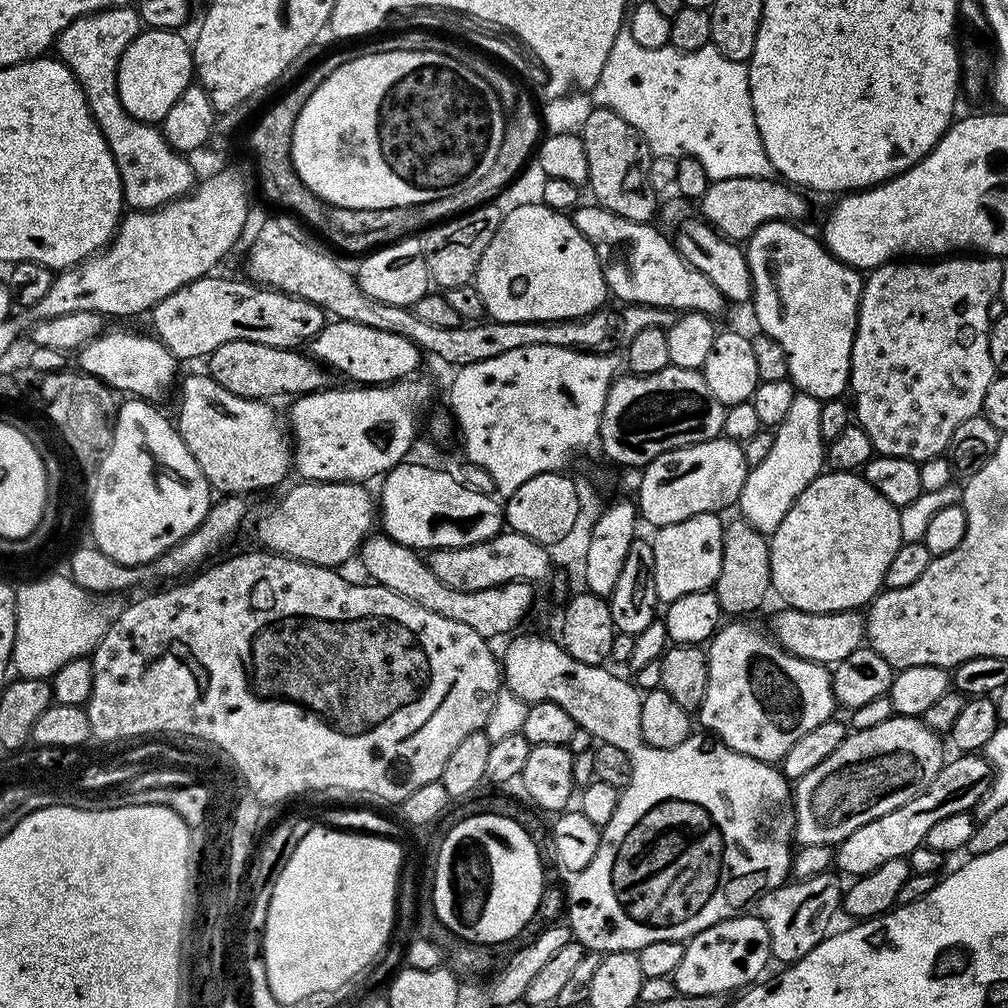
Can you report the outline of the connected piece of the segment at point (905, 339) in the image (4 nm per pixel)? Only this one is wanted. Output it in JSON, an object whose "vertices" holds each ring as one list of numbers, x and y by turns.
{"vertices":[[956,254,951,258,940,258,935,262,889,262,880,265,879,268,871,269,867,273,866,279,863,281,863,292,860,300,860,311,857,314,856,336,853,338,852,361,849,366,848,387,850,389,850,408,854,413,855,423,860,425,862,430,866,430,866,436,870,438,873,453,877,456,893,456,894,458,910,458,914,461,929,460,935,456,942,456,947,453,948,443,954,434,954,430,958,430,958,426,962,426,962,422,966,422,966,418,974,418,981,415,983,399,986,398,986,392,990,388,990,384,997,375,995,366,990,362,990,350,988,349,988,325,987,310,990,302,1000,296,1000,287,1002,286,1002,278,1006,274,1006,268,1003,268,999,259,993,258,987,254]]}

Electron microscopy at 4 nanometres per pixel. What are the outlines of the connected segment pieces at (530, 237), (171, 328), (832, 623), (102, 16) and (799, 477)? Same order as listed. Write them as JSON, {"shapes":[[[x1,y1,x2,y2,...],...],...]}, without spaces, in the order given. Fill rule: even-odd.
{"shapes":[[[542,202,535,203,520,204,517,208,507,209,504,212,494,238,490,238,490,246,486,246,486,254,482,254,482,262,478,262,474,283,478,294,482,294,485,313,498,322,546,322,547,320,576,320,580,316,589,316,592,312,597,312,598,309,605,307,607,300,604,299,609,299,610,293,608,283,604,281,602,266,594,254,594,246,590,246,590,242,582,238,578,226,574,226,574,222,565,213,555,212,553,208,546,207]],[[216,275,203,276,174,290,174,294,166,294,166,298,162,298,162,302,158,302,150,310,153,328,151,331,177,361,196,360,199,356,200,359,207,358,225,342,262,342,262,346,296,350,307,345,324,329,326,313,314,302,304,300,301,296,278,292,275,288,261,286,247,278,231,280,228,276]],[[781,607,781,612,772,620,771,635,777,644,790,654,815,664,834,666,842,658,865,647,866,616,863,611,850,612,803,612,797,608]],[[135,7,104,8,100,12,92,12,88,16,80,16,74,22,70,22,70,26,66,26,66,30,62,30,60,35,57,36,54,52,60,61,71,70,77,84,84,91,84,96,88,100,90,114,94,118,102,138,118,166,125,205,132,210,150,212,154,208,169,204,171,200,179,200,181,196,187,196,197,183,198,176,192,173,192,168,188,165,189,157,175,152,166,142,163,131,156,124,145,124,135,120,124,109,122,102,118,98,118,90,116,89,118,62,122,58,126,46,130,46,130,42,135,36,139,36,141,31,142,21,139,11]],[[797,394,794,403,790,405,790,410,786,413,786,422,782,422,772,432,770,454,766,454,763,462,751,465,748,469,748,477,742,486,742,494,738,501,739,515,763,536,771,537,772,533,778,530,778,526,782,526,782,518,790,514,790,506,794,506,802,490,806,490,806,486,810,486,810,482,814,482,816,477,825,471,826,441,822,438,822,426,818,423,822,418,820,405,821,401,814,397]]]}

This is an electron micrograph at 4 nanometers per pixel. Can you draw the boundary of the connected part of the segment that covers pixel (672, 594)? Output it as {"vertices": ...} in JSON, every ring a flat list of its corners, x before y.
{"vertices":[[707,512,706,514,694,514,694,518,686,518,682,522,674,522,665,528,656,528,654,534,656,537,651,537,650,543,654,550,654,590,656,591,656,599,660,602,677,600,682,598,682,594,694,594,695,592,707,592,713,587,718,578,718,570,722,570,722,546,724,545,724,530,726,527,725,521,720,521,721,517,715,512]]}

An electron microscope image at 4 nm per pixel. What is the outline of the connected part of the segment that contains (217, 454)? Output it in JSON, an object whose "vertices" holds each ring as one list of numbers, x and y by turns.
{"vertices":[[201,374,201,376,188,376,184,381,181,379,180,384,180,405,176,408,176,416,174,415,174,423,176,429,180,432,182,442,186,442,186,450,190,450,190,454,194,454,194,462,198,462,198,466,202,470,202,474,208,479,209,486,220,494,229,496,244,496,248,492,260,492,263,488,272,488,275,484,280,484,291,473,294,468,294,444,290,439,290,432,287,427,280,425,280,416,271,407,273,406,267,400,251,400,250,398,242,398,238,394,230,394,230,390,226,390,222,386,218,386,218,382,214,382,211,376]]}

